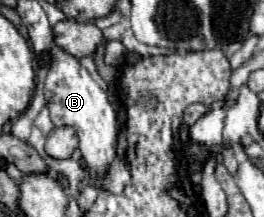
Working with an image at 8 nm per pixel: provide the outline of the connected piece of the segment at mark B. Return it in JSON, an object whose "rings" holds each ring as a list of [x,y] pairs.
{"rings":[[[54,44],[52,48],[54,57],[48,70],[48,76],[44,80],[44,96],[46,106],[50,110],[50,118],[54,126],[70,126],[76,130],[80,138],[80,152],[90,168],[92,182],[96,184],[96,176],[104,172],[110,162],[116,156],[116,142],[118,142],[118,114],[116,108],[108,102],[106,92],[94,82],[94,78],[88,74],[82,64],[70,56],[66,50]]]}

